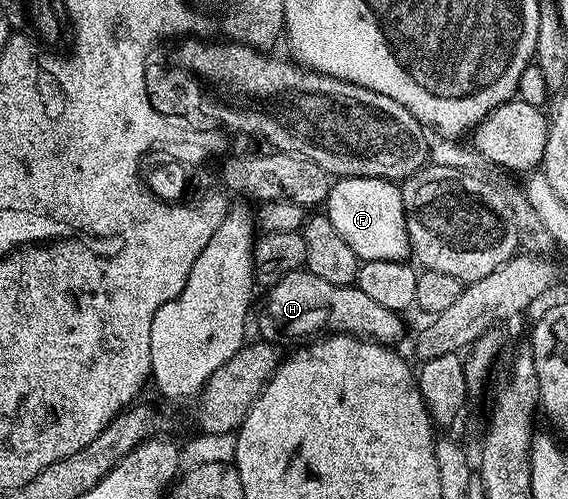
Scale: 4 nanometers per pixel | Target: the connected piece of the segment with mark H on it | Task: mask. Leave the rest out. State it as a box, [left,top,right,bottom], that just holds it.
[263,269,404,345]

